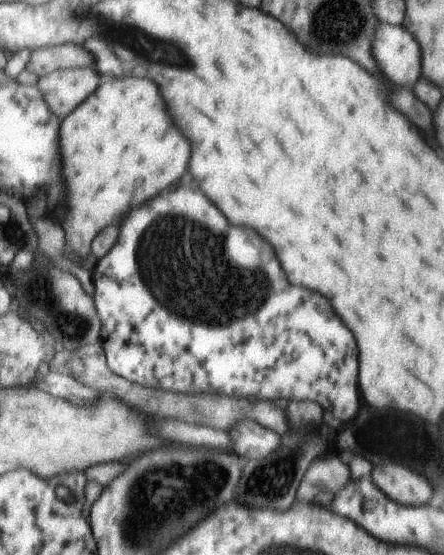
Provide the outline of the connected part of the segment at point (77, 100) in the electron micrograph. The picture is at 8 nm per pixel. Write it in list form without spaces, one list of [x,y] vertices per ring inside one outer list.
[[[93,67],[56,70],[38,83],[49,108],[63,120],[76,111],[101,86],[103,74]]]

